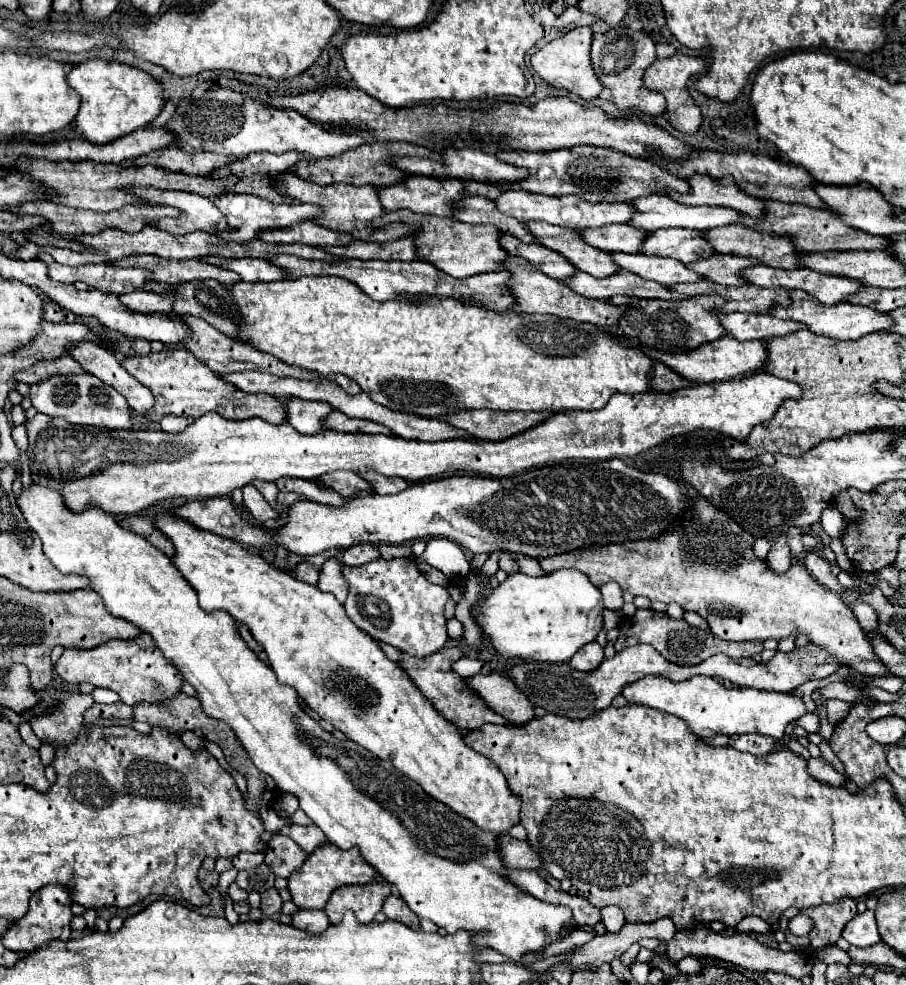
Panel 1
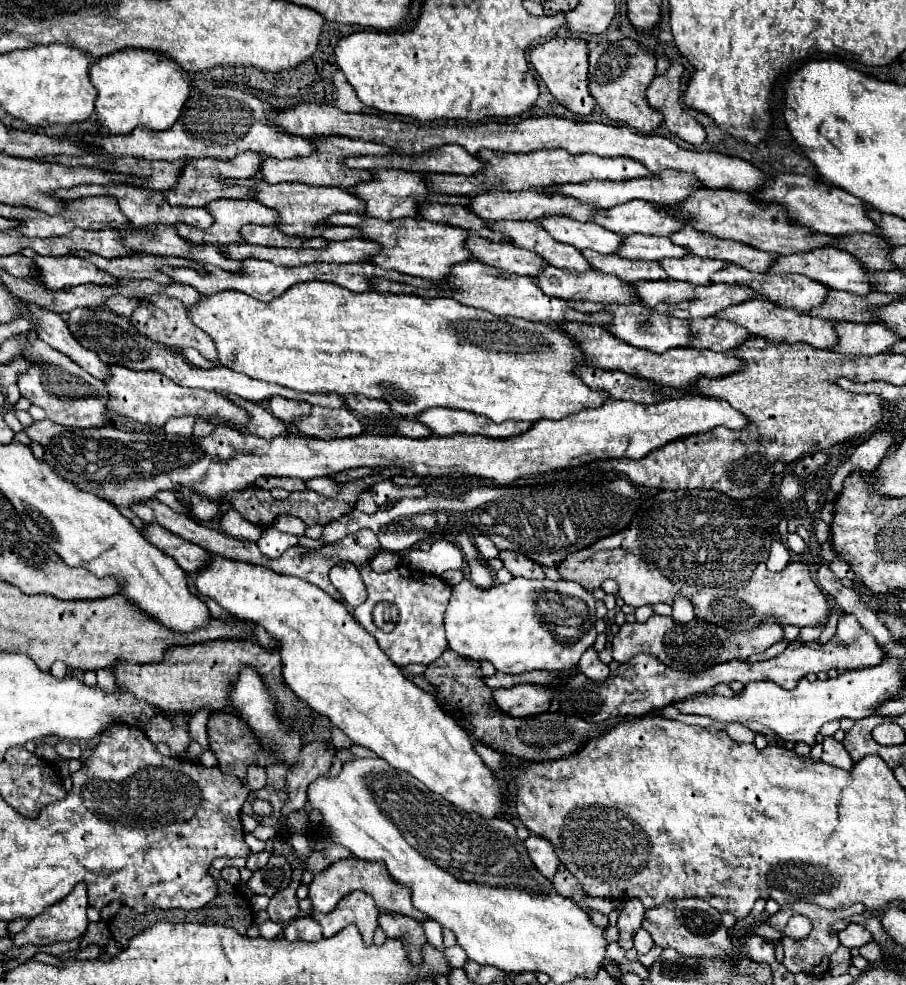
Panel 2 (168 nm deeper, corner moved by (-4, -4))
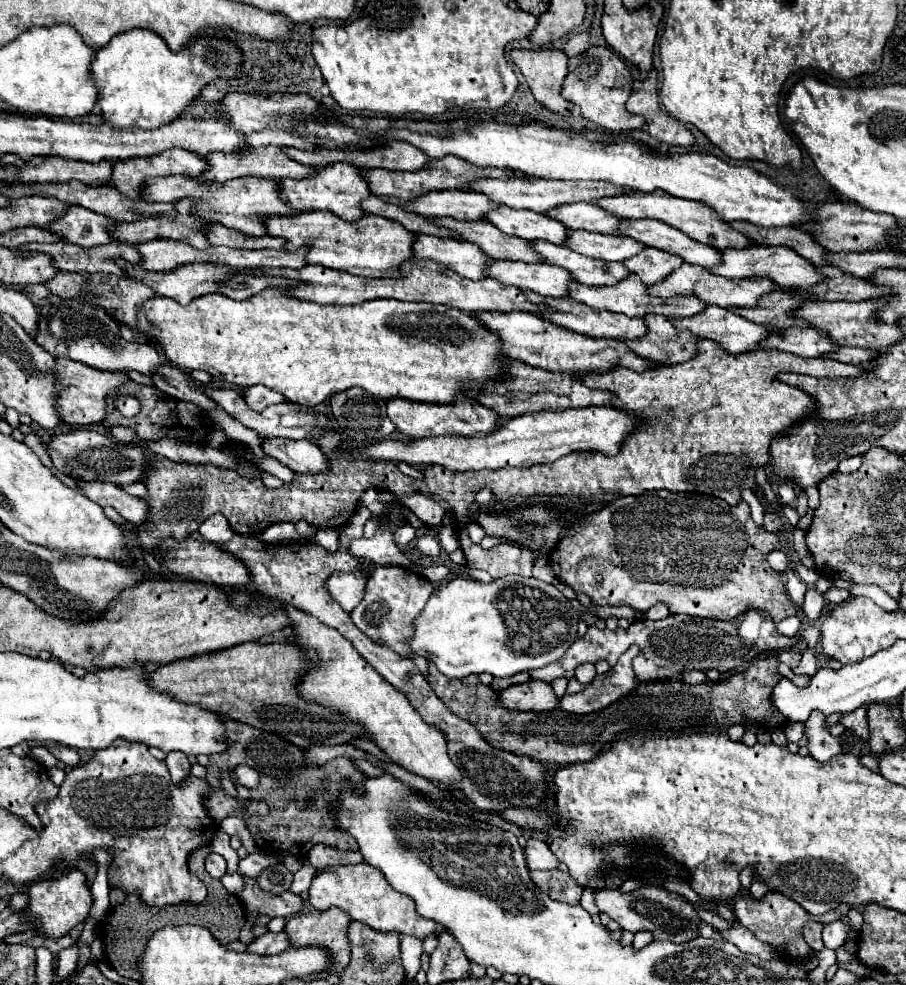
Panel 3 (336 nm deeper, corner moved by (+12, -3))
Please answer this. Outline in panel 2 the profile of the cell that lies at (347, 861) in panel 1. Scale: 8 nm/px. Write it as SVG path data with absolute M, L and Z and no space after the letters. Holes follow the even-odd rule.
M348 858L348 860L338 860L336 864L328 866L324 872L316 874L312 884L310 884L310 894L308 898L312 900L312 906L316 912L332 912L340 898L344 898L346 894L354 892L354 890L360 890L360 892L366 892L374 898L376 902L376 908L380 912L390 912L390 914L402 914L402 916L408 916L408 918L414 918L416 922L424 922L428 920L426 914L418 912L414 906L412 906L412 900L410 900L410 890L408 886L396 882L390 874L388 874L388 868L382 864L382 862L368 862L368 860L358 860L358 858Z

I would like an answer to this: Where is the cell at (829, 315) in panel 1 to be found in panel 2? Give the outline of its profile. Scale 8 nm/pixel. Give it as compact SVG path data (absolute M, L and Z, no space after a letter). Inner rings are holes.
M752 298L750 302L744 302L744 304L730 306L730 308L722 310L720 314L716 314L716 318L736 322L738 326L744 326L752 336L760 336L760 338L764 338L766 342L772 342L772 344L806 342L806 344L816 346L816 348L830 348L830 346L836 344L836 332L834 332L832 322L824 322L820 318L808 318L806 312L786 310L786 308L780 308L778 304L772 306L772 302L764 302L764 300L758 300L758 298Z

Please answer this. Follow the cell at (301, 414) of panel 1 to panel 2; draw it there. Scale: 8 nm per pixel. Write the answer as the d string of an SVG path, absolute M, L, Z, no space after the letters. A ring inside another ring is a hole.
M272 396L270 398L270 412L280 418L282 422L290 422L294 416L306 416L310 412L310 404L308 402L300 402L300 400L288 400L282 396Z

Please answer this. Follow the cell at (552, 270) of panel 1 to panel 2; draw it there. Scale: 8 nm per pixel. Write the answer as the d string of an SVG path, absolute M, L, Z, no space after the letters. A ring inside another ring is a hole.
M470 234L466 238L466 248L470 250L474 260L494 266L508 274L536 276L546 266L546 262L540 260L540 256L536 258L536 254L524 248L518 248L508 242L490 242L476 234Z

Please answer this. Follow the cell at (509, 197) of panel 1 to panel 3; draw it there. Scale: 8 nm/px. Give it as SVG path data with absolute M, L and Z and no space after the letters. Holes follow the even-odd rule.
M432 191L424 197L410 201L406 209L412 209L414 213L426 215L426 217L452 217L462 221L480 221L490 211L498 209L500 203L488 199L488 195L478 191Z

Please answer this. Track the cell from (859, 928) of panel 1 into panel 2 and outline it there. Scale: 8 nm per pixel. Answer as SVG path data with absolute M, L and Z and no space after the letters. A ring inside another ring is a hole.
M852 922L852 924L846 926L846 930L838 932L838 940L846 948L860 948L860 946L868 944L872 940L872 936L870 936L870 932L862 924L854 924Z

